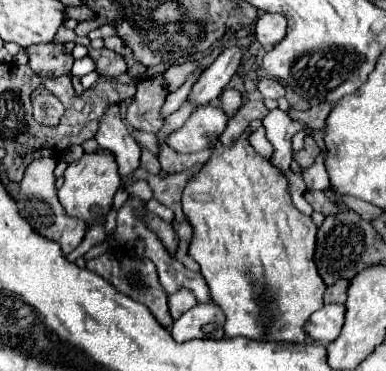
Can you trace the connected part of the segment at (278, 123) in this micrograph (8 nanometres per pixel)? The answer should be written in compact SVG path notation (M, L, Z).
M273 109L269 115L263 119L263 125L267 129L267 139L275 147L275 153L271 157L273 165L287 171L293 159L293 149L291 149L291 137L303 129L304 125L300 121L291 119L285 111Z

